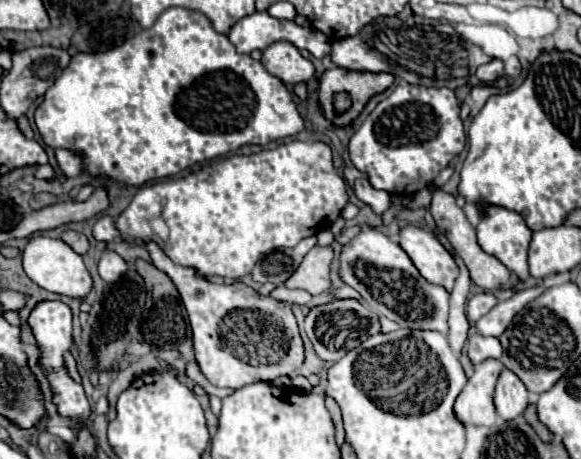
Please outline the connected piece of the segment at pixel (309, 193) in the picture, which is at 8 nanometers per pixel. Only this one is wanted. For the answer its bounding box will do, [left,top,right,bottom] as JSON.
[116,141,346,281]

